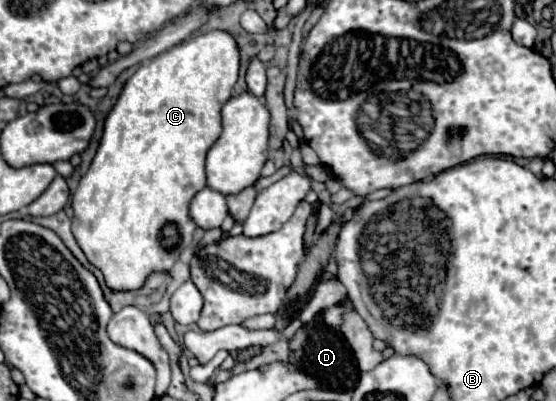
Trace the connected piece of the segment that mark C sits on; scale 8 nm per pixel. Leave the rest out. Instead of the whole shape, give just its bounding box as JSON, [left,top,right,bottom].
[71,30,239,290]

